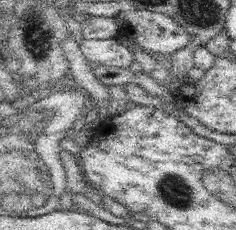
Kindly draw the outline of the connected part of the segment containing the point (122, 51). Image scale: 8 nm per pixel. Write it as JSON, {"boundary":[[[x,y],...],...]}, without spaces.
{"boundary":[[[107,38],[105,40],[82,40],[83,52],[87,55],[92,66],[117,66],[121,68],[129,68],[131,64],[135,64],[135,54],[133,49],[119,42],[119,38]]]}

